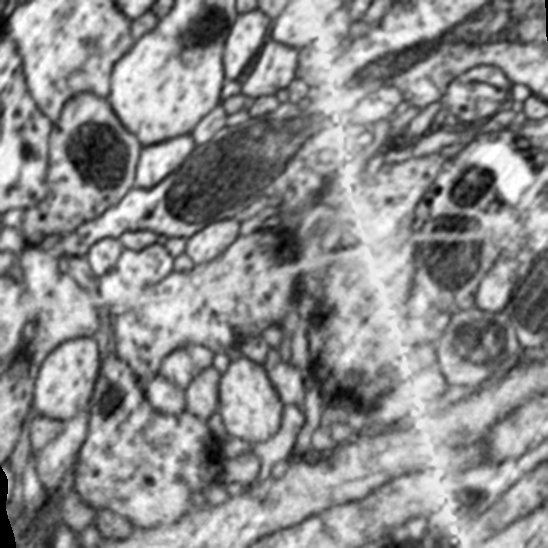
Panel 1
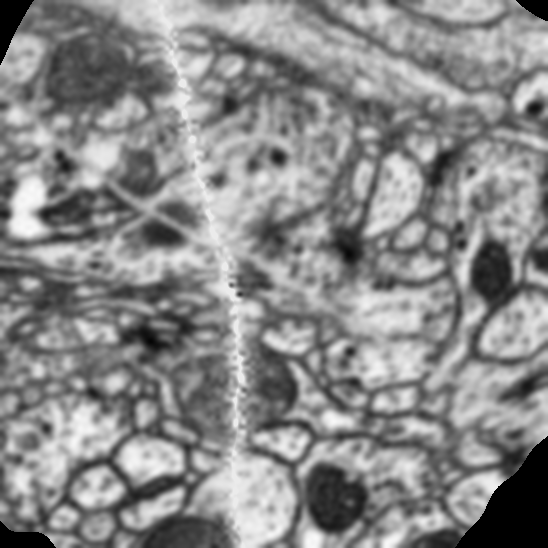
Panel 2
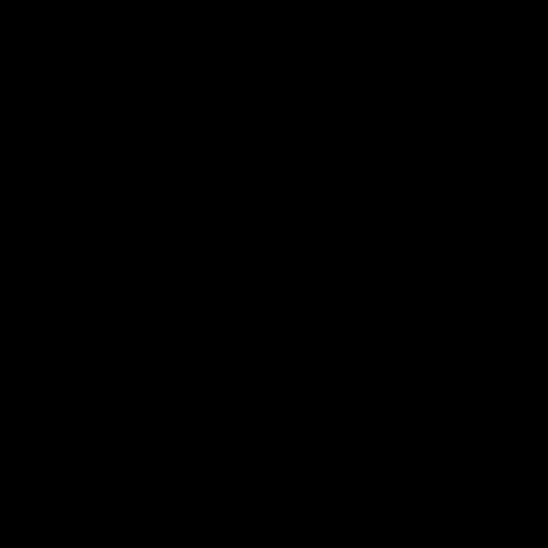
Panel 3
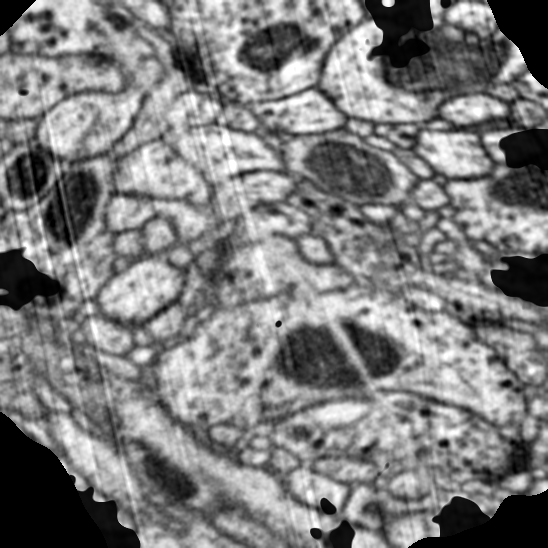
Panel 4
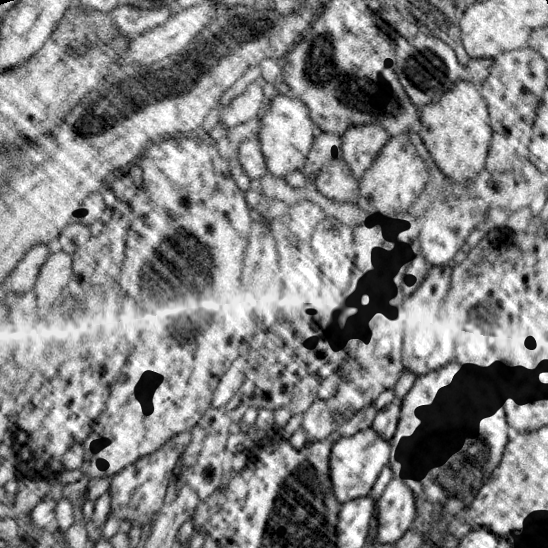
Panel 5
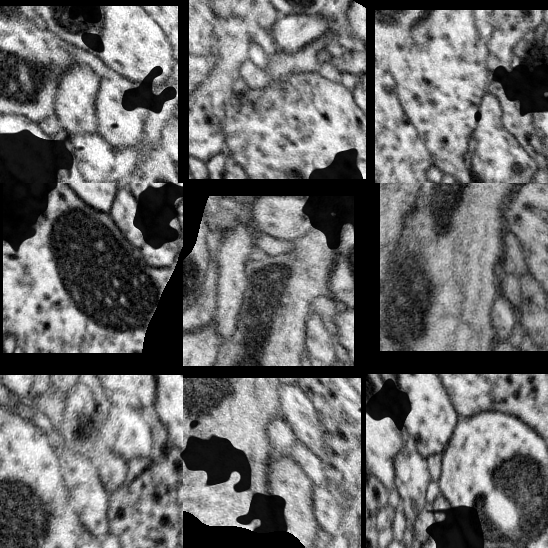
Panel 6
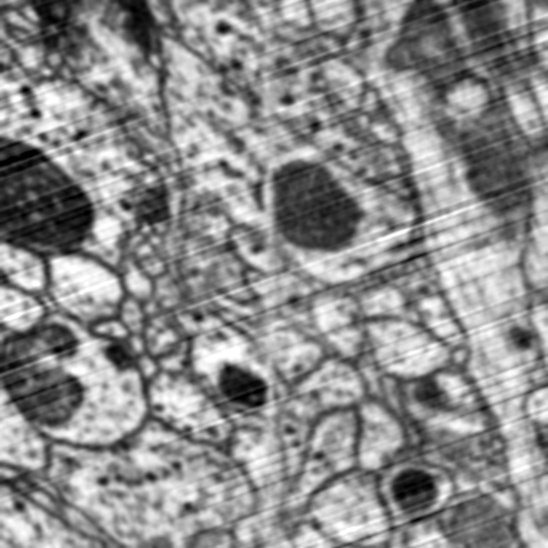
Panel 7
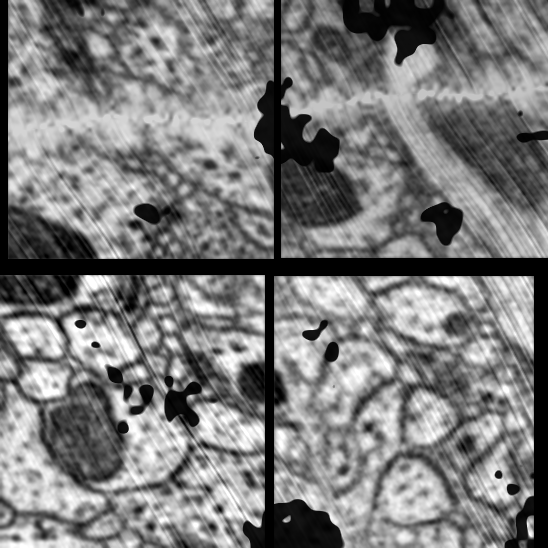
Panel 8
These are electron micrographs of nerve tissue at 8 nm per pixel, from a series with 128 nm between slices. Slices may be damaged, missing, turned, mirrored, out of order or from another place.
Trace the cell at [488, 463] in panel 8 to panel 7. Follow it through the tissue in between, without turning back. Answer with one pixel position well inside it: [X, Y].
[429, 546]

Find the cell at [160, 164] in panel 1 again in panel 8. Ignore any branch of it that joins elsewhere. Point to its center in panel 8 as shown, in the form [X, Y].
[219, 425]

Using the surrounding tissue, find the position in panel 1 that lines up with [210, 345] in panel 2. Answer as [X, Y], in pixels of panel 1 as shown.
[284, 183]

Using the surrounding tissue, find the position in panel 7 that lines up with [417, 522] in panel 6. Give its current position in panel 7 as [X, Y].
[131, 301]

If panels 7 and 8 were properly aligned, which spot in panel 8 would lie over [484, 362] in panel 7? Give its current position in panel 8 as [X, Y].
[512, 307]

